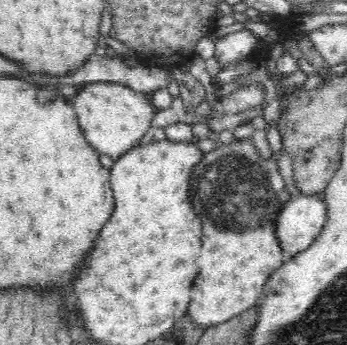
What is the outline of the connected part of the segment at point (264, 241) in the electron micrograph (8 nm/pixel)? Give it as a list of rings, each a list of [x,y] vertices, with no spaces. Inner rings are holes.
[[[236,138],[228,145],[218,145],[216,149],[204,152],[200,163],[194,165],[190,203],[202,219],[202,263],[196,285],[192,287],[188,316],[196,322],[196,326],[208,329],[255,307],[268,276],[284,263],[282,246],[275,233],[276,217],[290,197],[292,195],[286,189],[276,158],[264,159],[260,156],[252,138]]]

